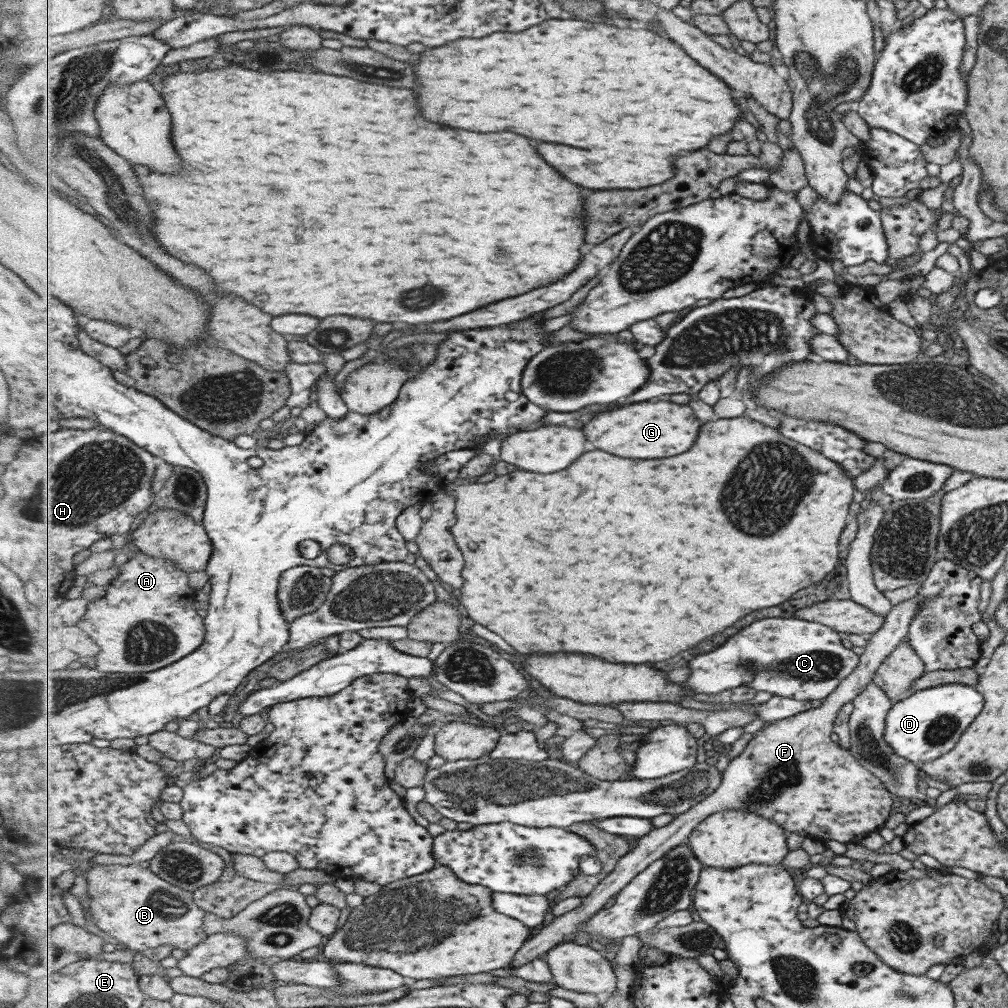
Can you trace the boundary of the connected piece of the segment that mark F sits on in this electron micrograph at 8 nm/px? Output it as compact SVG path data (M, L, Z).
M915 595L903 603L893 605L884 616L882 625L869 635L860 663L856 664L852 674L831 695L823 699L817 708L811 707L791 718L767 724L755 732L745 749L729 762L717 791L713 791L706 800L688 812L675 816L668 825L654 828L647 836L641 837L636 847L620 860L614 872L592 894L584 897L581 906L541 926L520 948L509 967L519 968L532 960L544 958L553 947L575 935L609 902L611 896L618 896L656 860L688 841L701 822L715 813L743 808L777 822L788 834L796 832L821 842L837 840L842 843L859 843L870 832L883 827L892 808L890 792L863 765L855 762L852 754L843 752L843 747L839 748L827 736L831 734L840 708L851 703L856 694L871 682L875 669L906 638L906 630L920 602L920 596Z

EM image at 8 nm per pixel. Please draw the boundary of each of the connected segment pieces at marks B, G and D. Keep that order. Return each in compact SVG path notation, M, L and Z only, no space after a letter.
M92 864L85 868L85 875L88 891L81 896L81 904L88 907L99 929L130 950L171 946L190 951L208 937L204 929L207 911L196 903L194 893L169 883L151 868Z
M639 402L619 410L603 412L595 416L587 426L589 442L605 452L613 452L625 458L669 458L687 452L697 436L701 422L695 416L693 408L675 404L675 402Z
M949 683L918 690L907 698L892 703L884 718L883 742L891 746L893 753L907 760L907 763L929 763L953 748L958 736L969 726L982 706L981 693L972 688L972 685Z

